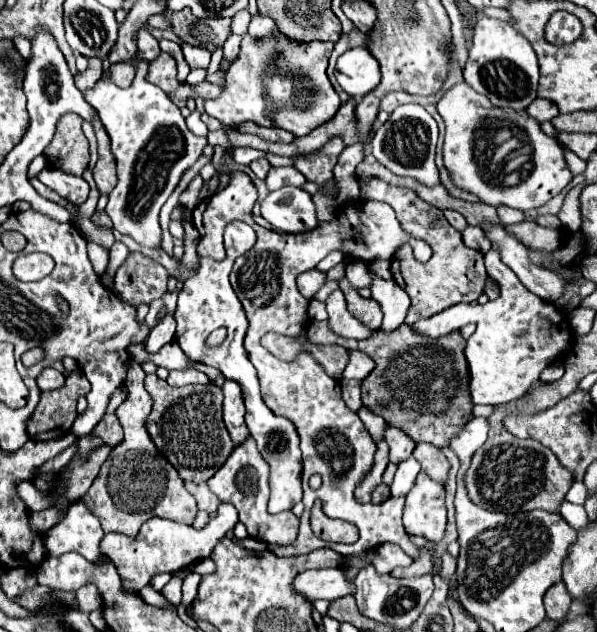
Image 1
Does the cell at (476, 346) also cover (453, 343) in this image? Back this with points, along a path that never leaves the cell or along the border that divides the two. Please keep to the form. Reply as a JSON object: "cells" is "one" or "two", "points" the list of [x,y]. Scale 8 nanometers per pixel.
{"cells":"two","points":[[467,341],[467,346],[465,347],[465,357],[469,365],[469,373],[471,373],[471,381],[469,384],[470,393],[473,403],[475,404]]}

